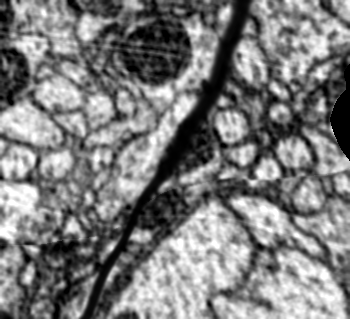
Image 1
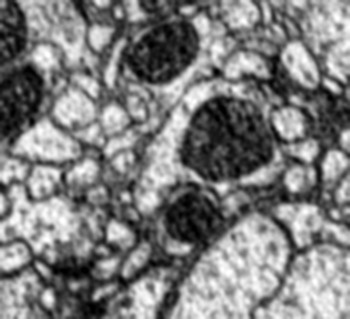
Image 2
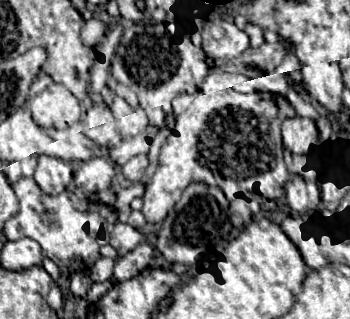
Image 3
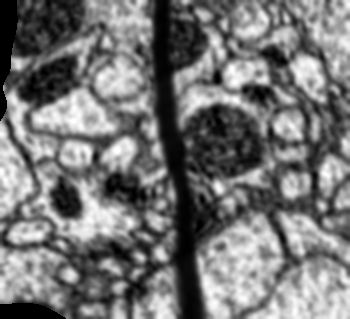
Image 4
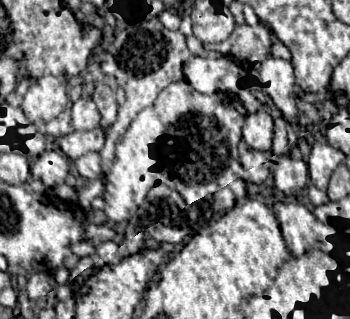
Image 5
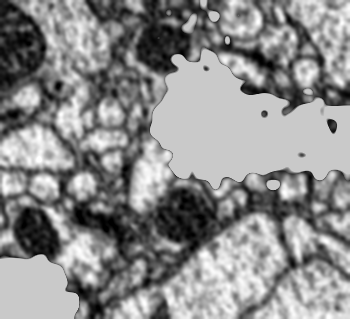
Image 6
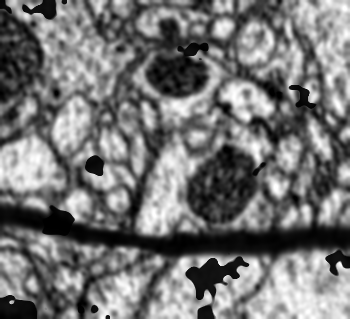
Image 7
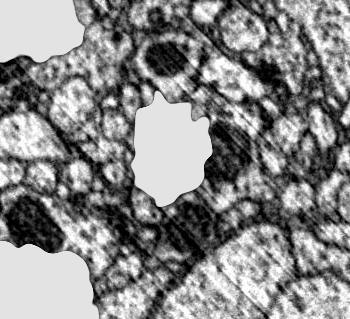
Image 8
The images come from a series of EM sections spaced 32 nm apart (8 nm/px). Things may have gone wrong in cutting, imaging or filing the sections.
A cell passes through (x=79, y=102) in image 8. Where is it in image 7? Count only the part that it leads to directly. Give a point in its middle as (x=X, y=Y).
(x=73, y=122)

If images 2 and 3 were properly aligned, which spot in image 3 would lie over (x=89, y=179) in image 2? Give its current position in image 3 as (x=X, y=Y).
(x=101, y=182)

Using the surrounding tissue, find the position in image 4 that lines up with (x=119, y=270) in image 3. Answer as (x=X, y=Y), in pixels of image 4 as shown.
(x=158, y=253)

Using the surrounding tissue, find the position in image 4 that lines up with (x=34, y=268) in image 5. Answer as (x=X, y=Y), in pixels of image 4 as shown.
(x=104, y=252)

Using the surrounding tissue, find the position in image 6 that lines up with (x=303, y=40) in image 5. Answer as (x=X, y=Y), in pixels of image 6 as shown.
(x=329, y=40)

